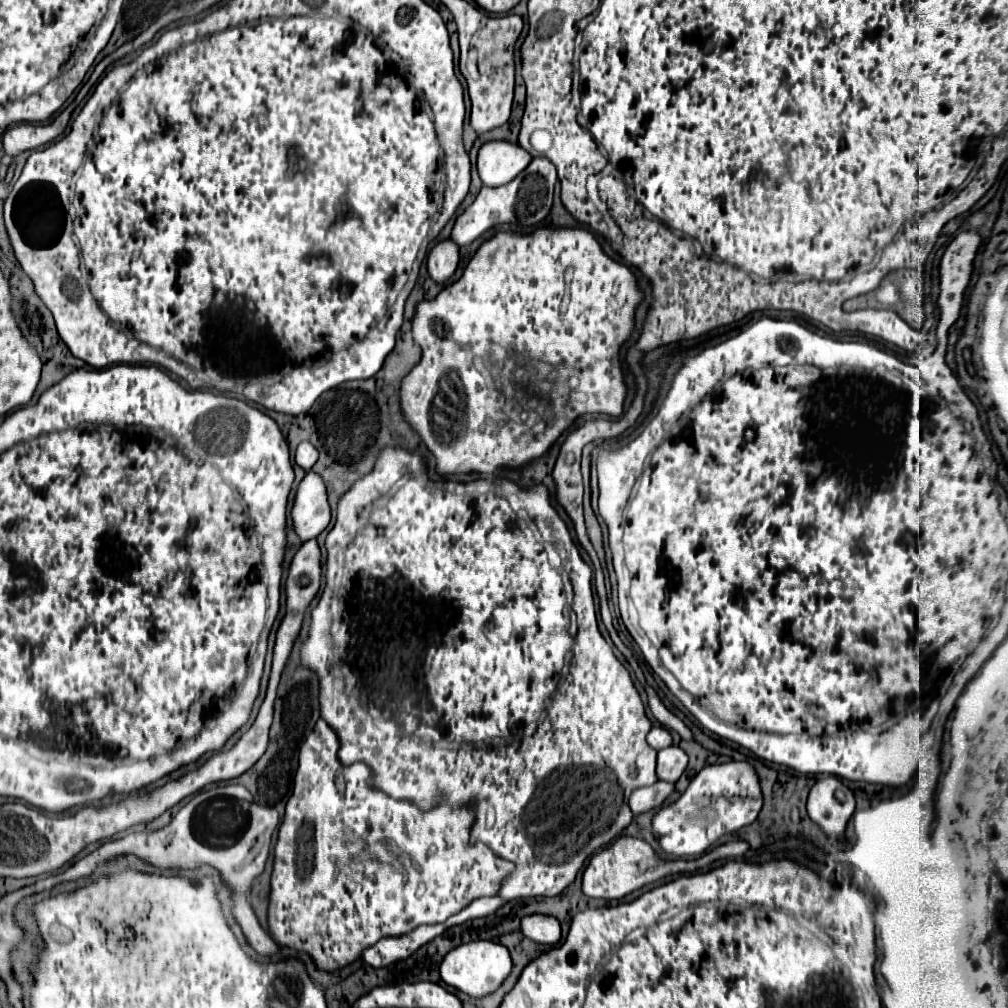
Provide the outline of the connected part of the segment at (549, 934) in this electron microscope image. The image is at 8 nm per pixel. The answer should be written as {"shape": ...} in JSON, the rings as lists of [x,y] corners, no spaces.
{"shape":[[[545,914],[525,916],[521,920],[521,932],[539,944],[557,944],[561,938],[559,920]]]}

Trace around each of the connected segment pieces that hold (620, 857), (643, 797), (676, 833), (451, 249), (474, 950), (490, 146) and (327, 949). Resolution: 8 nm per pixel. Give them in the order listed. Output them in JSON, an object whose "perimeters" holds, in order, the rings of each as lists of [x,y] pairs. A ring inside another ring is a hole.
{"perimeters":[[[[621,836],[619,840],[615,840],[611,846],[603,848],[601,852],[593,854],[589,860],[589,866],[583,872],[583,892],[585,896],[591,898],[603,898],[603,900],[617,900],[623,898],[651,882],[657,882],[669,874],[679,874],[679,872],[695,872],[701,870],[703,866],[713,864],[719,858],[739,858],[749,850],[749,844],[745,840],[735,840],[735,842],[727,842],[717,846],[715,850],[703,854],[701,858],[695,860],[661,860],[655,850],[639,838],[631,838],[631,836]]],[[[655,782],[653,786],[649,788],[639,788],[631,794],[629,798],[629,806],[633,810],[633,814],[643,814],[643,812],[649,812],[653,808],[659,808],[667,798],[669,794],[675,790],[675,784],[671,782]]],[[[725,762],[703,768],[675,804],[653,816],[653,834],[661,848],[673,856],[699,856],[717,838],[749,826],[763,806],[759,776],[749,762]]],[[[451,238],[441,240],[433,250],[429,252],[427,268],[435,282],[445,282],[459,264],[459,246],[453,244]]],[[[479,940],[479,942],[469,942],[453,948],[441,962],[441,980],[473,998],[481,998],[491,994],[501,986],[501,982],[509,976],[511,972],[511,956],[509,950],[501,944],[489,942],[489,940]]],[[[507,140],[485,142],[479,150],[477,170],[485,186],[503,186],[511,182],[519,172],[531,162],[531,154],[525,152],[519,144]]],[[[319,718],[301,746],[293,794],[279,826],[267,908],[271,938],[279,946],[307,952],[315,966],[325,972],[357,962],[363,948],[385,936],[405,936],[421,924],[445,922],[471,900],[495,896],[503,878],[513,870],[509,860],[501,860],[491,848],[471,840],[471,828],[477,820],[473,804],[461,808],[439,804],[425,812],[409,800],[393,800],[371,786],[373,772],[367,764],[343,766],[337,752],[339,740],[335,730]],[[404,851],[413,854],[411,864],[405,864],[404,856],[398,857]]]]}

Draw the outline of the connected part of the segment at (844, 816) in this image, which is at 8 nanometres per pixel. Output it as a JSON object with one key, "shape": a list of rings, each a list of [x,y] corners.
{"shape":[[[837,776],[821,778],[809,792],[807,812],[825,834],[843,838],[847,822],[855,812],[853,792]]]}

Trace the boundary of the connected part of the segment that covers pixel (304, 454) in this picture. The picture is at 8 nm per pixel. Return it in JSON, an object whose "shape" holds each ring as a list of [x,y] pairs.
{"shape":[[[301,442],[297,446],[297,452],[295,452],[295,462],[305,470],[309,472],[313,468],[313,464],[317,462],[319,454],[317,454],[317,448],[311,444],[311,442]]]}

